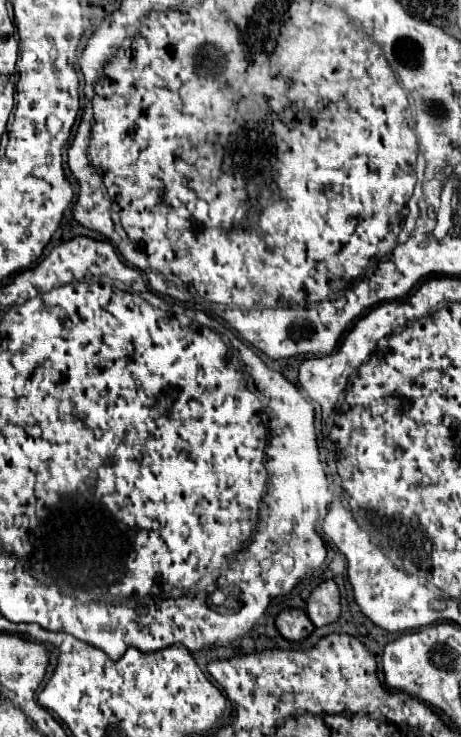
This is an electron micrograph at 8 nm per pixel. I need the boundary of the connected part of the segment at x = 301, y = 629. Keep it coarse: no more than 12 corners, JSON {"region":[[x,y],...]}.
{"region":[[283,610],[277,630],[289,642],[303,642],[315,626],[303,610]]}

